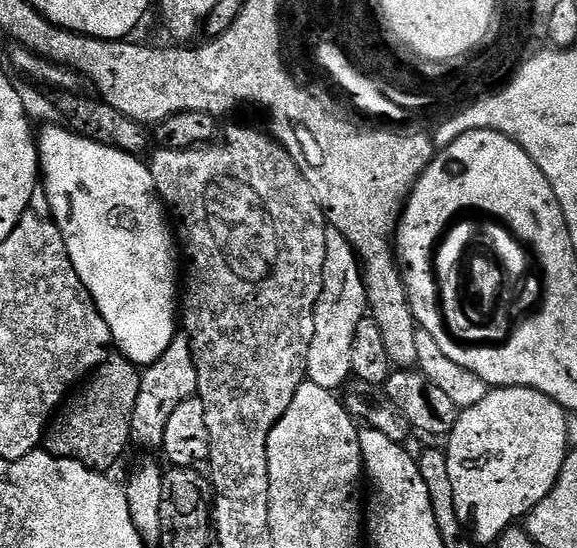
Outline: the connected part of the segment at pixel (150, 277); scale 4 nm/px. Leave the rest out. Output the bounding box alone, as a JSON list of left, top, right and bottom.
[37,124,177,368]

